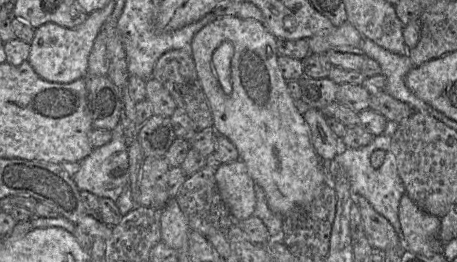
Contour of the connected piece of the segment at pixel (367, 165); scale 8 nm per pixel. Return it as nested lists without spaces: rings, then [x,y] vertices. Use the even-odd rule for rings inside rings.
[[[388,121],[384,132],[379,136],[374,136],[371,143],[367,146],[361,148],[344,148],[342,145],[340,152],[335,158],[325,164],[325,171],[326,185],[332,185],[335,175],[340,169],[344,169],[350,180],[351,192],[363,196],[377,213],[385,217],[393,226],[402,243],[403,235],[399,222],[398,210],[400,200],[406,191],[398,173],[395,156],[390,149],[391,140],[398,125],[399,123],[397,122]],[[376,150],[383,150],[385,152],[383,164],[379,168],[373,168],[370,161],[372,153]]]

